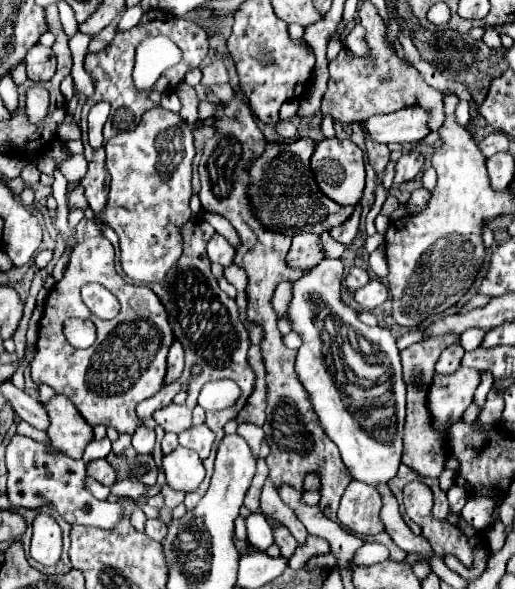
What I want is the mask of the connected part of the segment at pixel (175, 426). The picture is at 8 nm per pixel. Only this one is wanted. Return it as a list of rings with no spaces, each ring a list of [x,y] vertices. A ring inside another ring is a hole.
[[[188,384],[188,398],[184,404],[168,404],[160,410],[156,410],[152,416],[154,420],[164,428],[164,432],[180,434],[192,426],[192,410],[196,406],[198,392],[204,384]]]

